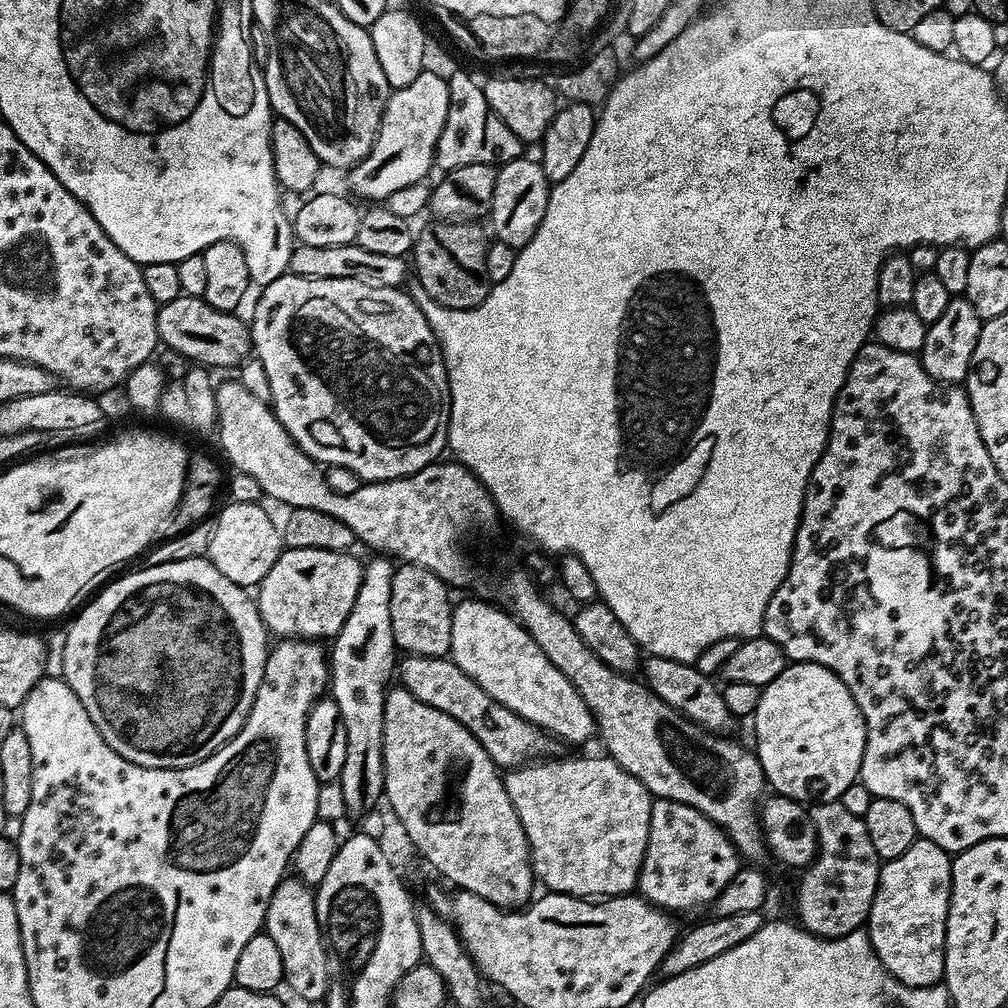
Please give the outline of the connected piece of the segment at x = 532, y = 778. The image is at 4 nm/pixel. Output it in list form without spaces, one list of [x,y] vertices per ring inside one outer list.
[[[572,756],[569,760],[552,760],[556,758],[540,758],[535,762],[529,762],[519,768],[513,768],[504,776],[506,794],[510,794],[510,802],[514,802],[514,810],[518,814],[518,822],[522,822],[522,830],[528,839],[528,853],[532,855],[532,874],[537,881],[545,884],[548,892],[564,892],[567,896],[579,896],[581,898],[607,898],[609,896],[629,895],[639,885],[640,867],[646,854],[648,835],[650,834],[650,814],[652,813],[653,795],[648,787],[634,774],[622,770],[618,762],[614,762],[611,756]]]

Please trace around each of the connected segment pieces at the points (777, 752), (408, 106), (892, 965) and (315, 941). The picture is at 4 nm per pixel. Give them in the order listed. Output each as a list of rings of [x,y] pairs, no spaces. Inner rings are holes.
[[[803,662],[789,663],[782,670],[782,674],[778,674],[778,678],[774,678],[774,682],[770,682],[765,688],[761,688],[754,723],[756,723],[754,751],[756,757],[760,759],[765,781],[770,785],[773,793],[788,796],[792,800],[798,800],[805,805],[811,806],[813,804],[821,804],[822,802],[830,802],[831,800],[839,800],[842,793],[846,790],[846,786],[857,783],[860,767],[862,766],[862,754],[866,750],[866,726],[864,725],[862,714],[850,694],[850,690],[826,666]]]
[[[420,72],[410,86],[395,89],[386,102],[386,110],[382,114],[380,129],[376,135],[374,146],[370,154],[352,167],[347,173],[352,188],[360,196],[372,200],[368,202],[383,202],[394,190],[406,190],[406,186],[421,183],[428,171],[433,171],[438,146],[438,134],[442,134],[442,126],[446,122],[448,109],[448,82],[447,79],[428,72]]]
[[[917,838],[906,854],[898,854],[881,867],[866,931],[884,969],[908,988],[925,988],[943,981],[952,862],[953,857],[934,842]]]
[[[299,878],[281,880],[270,898],[263,931],[274,938],[278,954],[282,954],[286,988],[304,1000],[323,1001],[328,994],[328,949],[324,947],[324,934],[316,917],[313,889]]]

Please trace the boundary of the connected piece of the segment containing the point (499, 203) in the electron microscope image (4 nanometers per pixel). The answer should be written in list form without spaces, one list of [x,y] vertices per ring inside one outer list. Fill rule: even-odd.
[[[528,159],[511,160],[496,168],[494,198],[490,213],[491,235],[499,243],[517,250],[524,248],[526,242],[534,238],[538,226],[542,226],[542,218],[546,218],[546,202],[550,191],[550,181],[546,178],[539,159]]]

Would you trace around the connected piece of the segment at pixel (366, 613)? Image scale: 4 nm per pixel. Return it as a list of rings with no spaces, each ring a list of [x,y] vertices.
[[[376,554],[373,557],[372,561],[364,564],[358,598],[354,598],[354,606],[350,614],[346,614],[342,630],[338,630],[331,641],[332,648],[330,644],[330,698],[338,702],[338,710],[342,710],[342,722],[346,722],[346,766],[342,766],[338,783],[348,812],[352,814],[373,811],[384,795],[384,700],[388,697],[393,683],[391,680],[394,680],[398,668],[394,626],[390,626],[390,586],[394,582],[397,565],[387,555]]]

